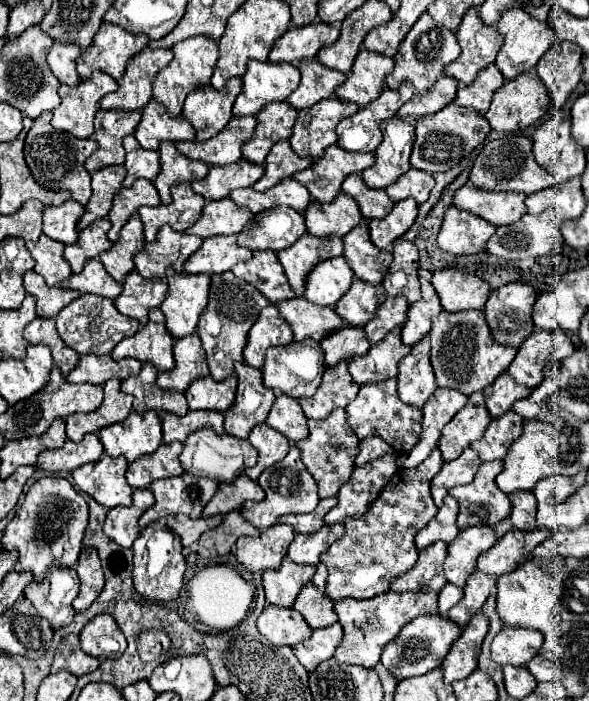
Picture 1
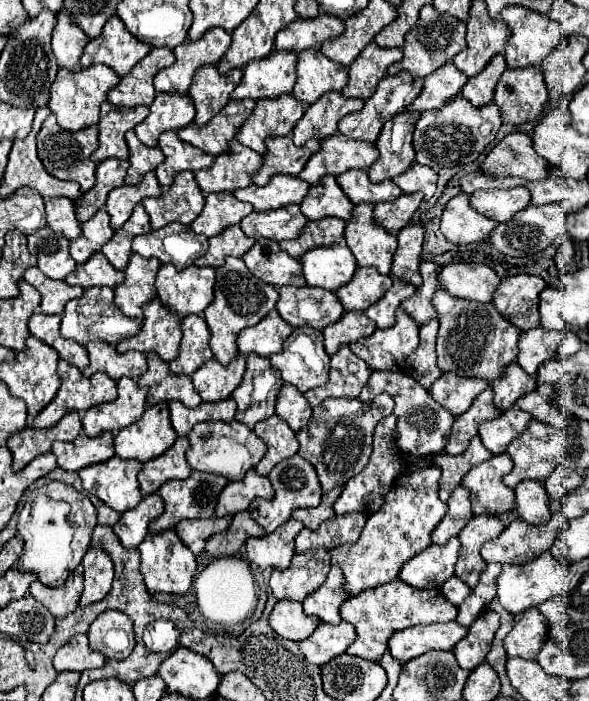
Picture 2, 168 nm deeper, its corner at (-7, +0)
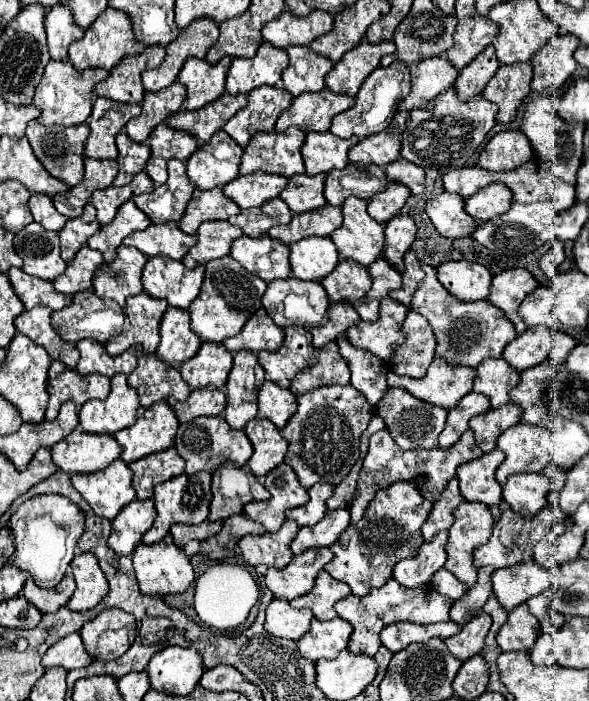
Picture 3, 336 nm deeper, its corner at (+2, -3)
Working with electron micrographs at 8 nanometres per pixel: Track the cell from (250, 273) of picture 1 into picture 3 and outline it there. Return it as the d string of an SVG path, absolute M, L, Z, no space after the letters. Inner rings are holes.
M242 236L232 244L230 256L238 260L248 272L256 274L264 282L286 280L292 276L290 250L270 236L248 238Z

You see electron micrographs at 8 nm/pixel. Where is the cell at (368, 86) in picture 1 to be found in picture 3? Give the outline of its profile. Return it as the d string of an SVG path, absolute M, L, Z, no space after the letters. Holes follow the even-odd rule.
M360 42L356 48L348 50L340 62L332 68L332 72L326 78L326 88L330 88L336 94L356 96L360 90L360 84L378 68L380 58L384 54L392 54L396 50L394 42L382 42L382 44L368 44Z

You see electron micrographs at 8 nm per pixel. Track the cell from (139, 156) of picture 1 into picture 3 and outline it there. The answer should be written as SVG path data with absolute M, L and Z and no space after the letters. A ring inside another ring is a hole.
M118 132L116 136L116 146L118 146L118 164L120 172L114 178L114 186L126 186L138 172L144 170L146 162L150 160L150 148L146 144L132 142L126 132Z

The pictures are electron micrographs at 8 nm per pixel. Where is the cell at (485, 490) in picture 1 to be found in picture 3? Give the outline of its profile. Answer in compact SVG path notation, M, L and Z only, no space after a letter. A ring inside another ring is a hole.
M494 448L494 452L484 454L472 462L462 464L456 470L460 482L460 492L468 502L482 502L486 506L498 506L502 502L502 486L496 482L494 472L504 462L504 454Z

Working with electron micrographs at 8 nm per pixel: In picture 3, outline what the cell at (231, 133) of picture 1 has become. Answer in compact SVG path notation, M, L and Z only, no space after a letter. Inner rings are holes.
M224 92L214 104L208 104L198 112L184 112L184 110L176 112L166 120L166 126L192 134L200 144L208 144L210 138L218 130L222 130L222 126L232 116L236 116L246 104L248 104L246 94L230 96Z

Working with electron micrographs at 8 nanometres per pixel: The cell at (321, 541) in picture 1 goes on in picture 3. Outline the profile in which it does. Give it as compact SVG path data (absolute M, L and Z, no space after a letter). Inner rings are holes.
M328 510L322 522L310 528L300 528L296 538L290 544L292 554L302 554L308 548L332 546L338 536L350 526L350 512L348 510Z

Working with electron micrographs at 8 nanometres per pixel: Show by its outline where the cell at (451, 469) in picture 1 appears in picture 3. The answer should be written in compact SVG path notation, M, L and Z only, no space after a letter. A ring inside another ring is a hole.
M380 430L374 433L370 437L370 450L368 450L368 456L364 458L364 464L362 464L362 470L360 470L360 478L358 478L358 496L356 496L356 502L350 506L350 514L352 514L352 524L358 522L368 506L370 500L374 500L374 494L394 482L402 482L402 480L414 480L416 476L424 476L426 482L422 486L422 496L426 496L430 502L436 502L446 484L456 476L456 468L470 462L470 460L476 460L482 456L482 450L476 446L474 442L474 434L472 430L468 430L452 448L432 448L432 450L408 450L408 452L402 452L392 436L384 430Z

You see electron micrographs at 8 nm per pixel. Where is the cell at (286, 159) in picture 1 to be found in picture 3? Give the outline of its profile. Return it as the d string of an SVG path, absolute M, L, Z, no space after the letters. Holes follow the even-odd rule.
M290 128L286 134L260 132L244 148L240 162L240 174L268 172L280 176L294 176L304 172L300 148L304 144L304 132Z

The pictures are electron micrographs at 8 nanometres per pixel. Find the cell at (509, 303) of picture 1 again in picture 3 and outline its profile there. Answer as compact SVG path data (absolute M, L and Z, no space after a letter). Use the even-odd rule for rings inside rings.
M522 268L504 270L504 272L496 274L494 280L492 280L488 300L494 306L498 306L514 322L518 334L522 334L522 332L528 330L528 326L522 320L518 308L520 308L522 300L526 298L526 294L530 294L536 286L538 284L532 278L532 274L526 272L526 270L522 270Z

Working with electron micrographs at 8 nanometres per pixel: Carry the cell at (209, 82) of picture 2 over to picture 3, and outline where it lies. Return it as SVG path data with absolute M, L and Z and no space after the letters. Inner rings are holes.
M224 56L214 66L208 64L206 60L194 60L194 58L186 60L178 76L178 82L184 84L188 90L188 98L184 102L186 112L200 110L224 94L224 82L226 82L230 64L232 64L232 58L228 56Z

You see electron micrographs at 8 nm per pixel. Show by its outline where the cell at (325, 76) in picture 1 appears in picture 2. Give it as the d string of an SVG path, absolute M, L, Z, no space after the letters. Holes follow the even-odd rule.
M311 47L299 53L297 81L293 95L299 101L315 103L327 91L341 91L347 85L347 69L327 59L319 47Z

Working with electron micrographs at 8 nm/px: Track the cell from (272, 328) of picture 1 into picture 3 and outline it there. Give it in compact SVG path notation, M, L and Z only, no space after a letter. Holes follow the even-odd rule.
M260 308L242 328L240 334L234 338L226 338L222 344L236 354L238 350L278 350L284 340L284 330L272 322L272 318L266 314L264 308Z

